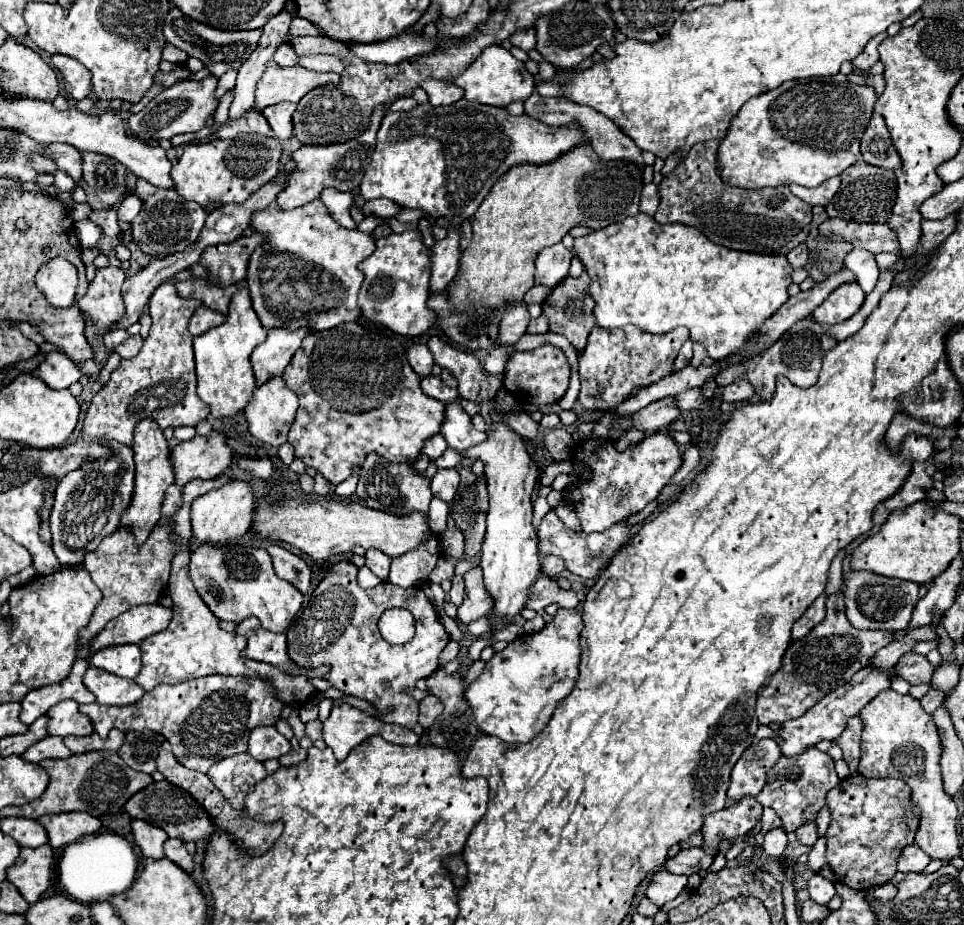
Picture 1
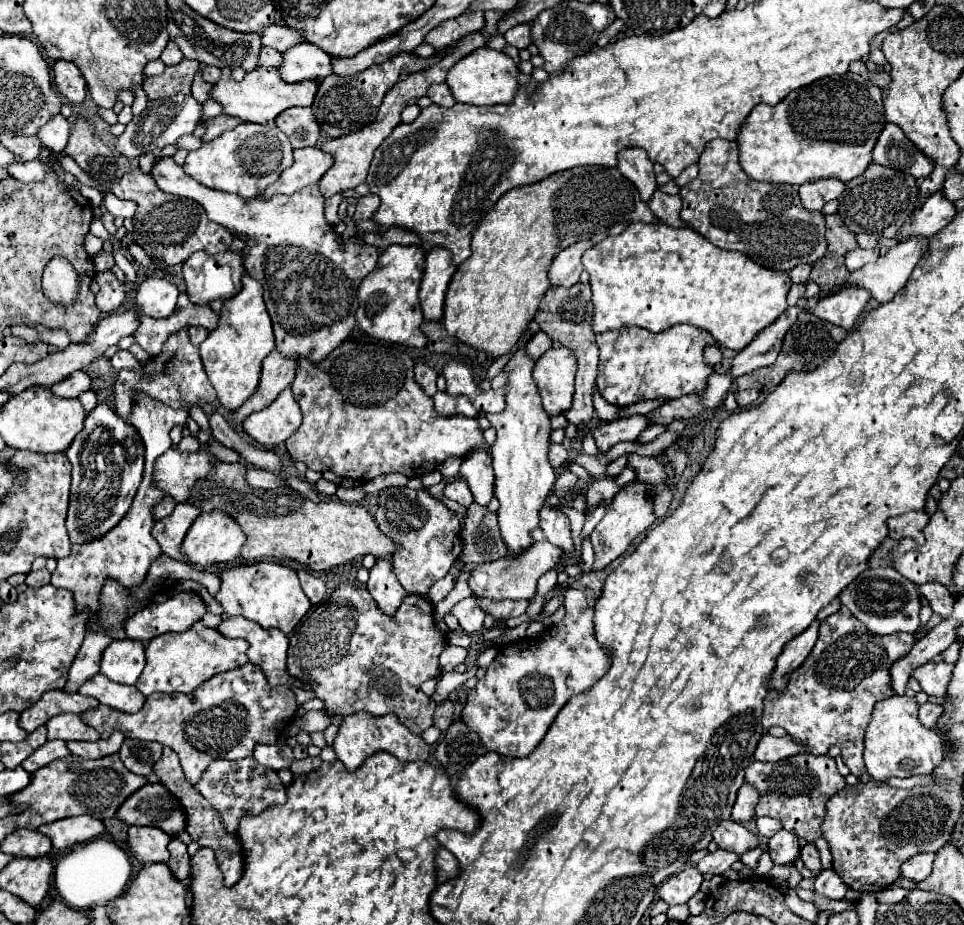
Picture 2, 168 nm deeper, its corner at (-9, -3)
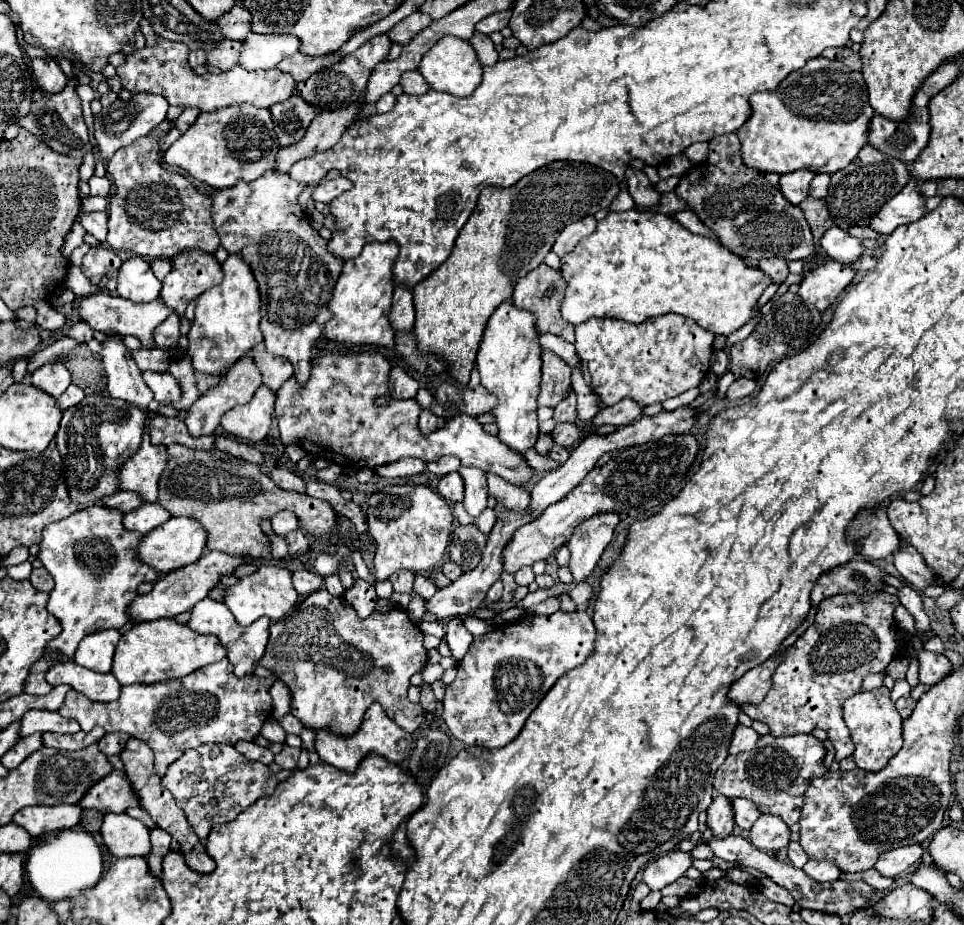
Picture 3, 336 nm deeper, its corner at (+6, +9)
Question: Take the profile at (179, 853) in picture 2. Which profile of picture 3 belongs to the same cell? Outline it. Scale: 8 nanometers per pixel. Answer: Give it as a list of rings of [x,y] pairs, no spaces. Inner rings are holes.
[[[157,827],[151,829],[151,853],[147,855],[147,863],[149,863],[149,871],[155,877],[161,877],[161,859],[169,851],[169,847],[171,847],[169,833]]]

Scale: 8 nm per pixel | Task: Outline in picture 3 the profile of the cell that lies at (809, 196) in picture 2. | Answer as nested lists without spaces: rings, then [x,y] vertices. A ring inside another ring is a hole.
[[[799,169],[789,175],[781,175],[779,187],[785,195],[785,199],[793,205],[799,205],[809,195],[809,183],[813,181],[815,173],[809,169]]]

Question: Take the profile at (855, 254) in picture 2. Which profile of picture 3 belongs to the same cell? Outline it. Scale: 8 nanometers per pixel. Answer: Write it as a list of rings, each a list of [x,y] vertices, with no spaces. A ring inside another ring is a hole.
[[[831,227],[823,239],[821,239],[821,247],[827,253],[829,259],[839,261],[843,265],[851,265],[855,263],[863,253],[865,253],[865,245],[863,239],[849,235],[847,231],[839,229],[839,227]]]

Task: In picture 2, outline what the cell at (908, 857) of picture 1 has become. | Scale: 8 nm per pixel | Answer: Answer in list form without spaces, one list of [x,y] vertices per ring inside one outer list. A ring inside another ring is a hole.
[[[922,853],[922,855],[914,855],[912,859],[902,863],[902,877],[910,879],[910,881],[922,881],[928,877],[928,873],[932,871],[932,861],[934,855],[932,853]]]

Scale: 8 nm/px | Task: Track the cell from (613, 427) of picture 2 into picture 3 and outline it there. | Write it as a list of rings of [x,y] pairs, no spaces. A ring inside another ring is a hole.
[[[557,423],[555,429],[551,431],[551,435],[553,435],[555,443],[571,449],[581,441],[581,437],[585,435],[585,429],[575,423]]]

